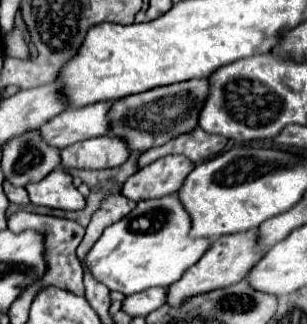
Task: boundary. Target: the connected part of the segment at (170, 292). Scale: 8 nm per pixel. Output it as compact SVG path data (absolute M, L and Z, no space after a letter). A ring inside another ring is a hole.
M257 229L241 233L241 235L225 235L221 239L211 239L211 245L203 253L203 257L195 265L191 265L177 283L173 283L167 289L167 305L179 307L193 295L209 293L213 289L229 287L237 281L243 281L249 275L249 269L253 267L253 263L257 263L257 259L261 259L261 255L263 255L263 251L257 251Z

